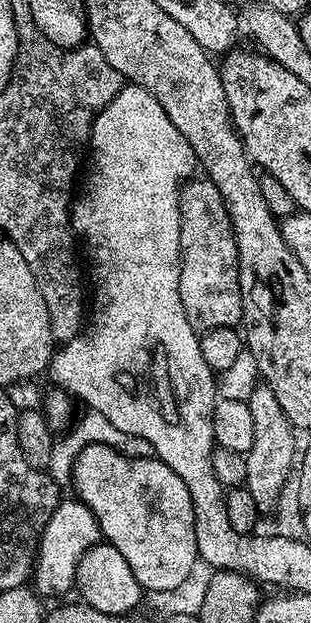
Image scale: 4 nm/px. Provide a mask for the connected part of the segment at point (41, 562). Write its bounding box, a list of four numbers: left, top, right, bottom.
[32,498,99,598]

